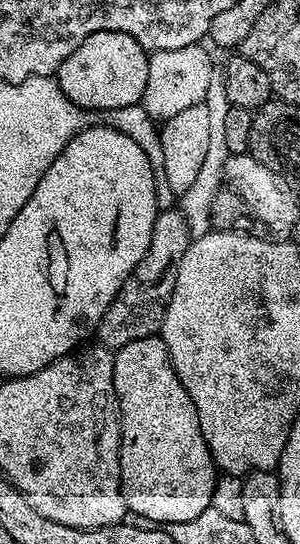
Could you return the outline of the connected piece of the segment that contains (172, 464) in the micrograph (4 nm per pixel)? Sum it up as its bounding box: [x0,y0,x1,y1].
[114,336,216,524]

